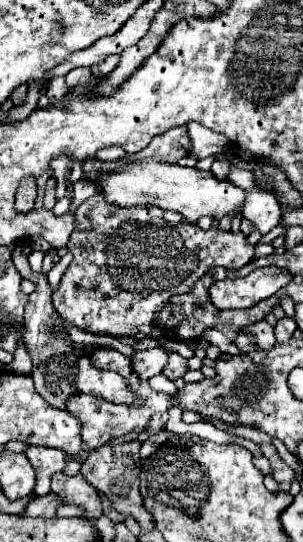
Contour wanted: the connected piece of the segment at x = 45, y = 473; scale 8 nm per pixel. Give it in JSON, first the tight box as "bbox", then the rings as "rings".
{"bbox":[25,447,65,495],"rings":[[[29,447],[25,451],[25,457],[31,461],[31,465],[37,471],[35,493],[47,495],[51,491],[49,489],[51,475],[65,467],[65,453],[61,453],[61,449],[53,449],[53,447]]]}

